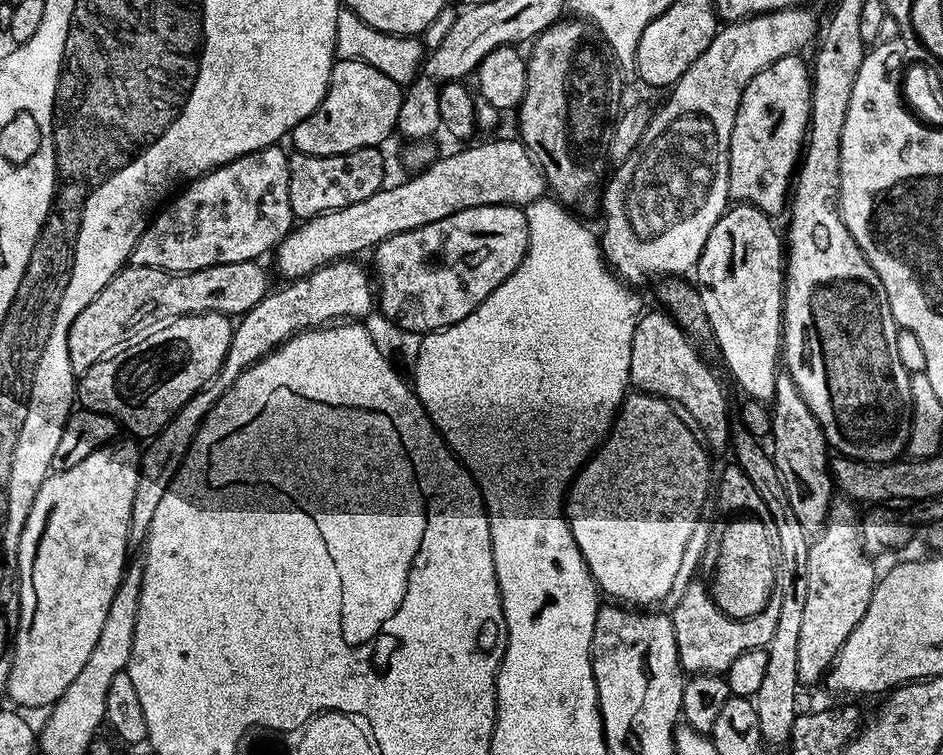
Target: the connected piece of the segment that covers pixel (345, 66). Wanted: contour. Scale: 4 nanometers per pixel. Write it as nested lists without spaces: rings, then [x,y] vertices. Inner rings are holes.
[[[337,59],[322,102],[292,129],[291,147],[311,156],[333,156],[383,145],[383,140],[396,132],[401,95],[401,85],[374,66],[360,60]]]

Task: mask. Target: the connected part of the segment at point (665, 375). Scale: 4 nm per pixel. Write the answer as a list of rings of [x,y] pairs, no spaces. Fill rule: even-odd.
[[[645,311],[636,323],[628,371],[631,387],[679,406],[689,417],[692,415],[696,419],[695,427],[709,453],[727,453],[730,423],[728,400],[715,374],[704,365],[697,346],[689,340],[680,325],[668,318],[664,320],[665,313],[660,312]]]

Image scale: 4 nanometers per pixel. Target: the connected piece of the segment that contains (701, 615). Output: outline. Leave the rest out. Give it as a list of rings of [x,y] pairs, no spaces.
[[[692,580],[685,586],[688,595],[688,620],[696,627],[696,637],[688,641],[684,630],[677,631],[676,645],[680,651],[680,667],[688,674],[724,674],[727,673],[730,662],[738,658],[746,650],[758,647],[757,641],[747,632],[749,621],[736,620],[733,616],[720,611],[715,604],[706,602],[706,584],[700,580]]]

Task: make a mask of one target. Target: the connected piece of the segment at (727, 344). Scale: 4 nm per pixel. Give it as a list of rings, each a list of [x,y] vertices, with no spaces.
[[[733,203],[718,218],[714,230],[710,230],[710,238],[706,238],[706,246],[700,252],[700,257],[694,269],[694,287],[701,296],[702,308],[706,312],[706,318],[713,328],[714,348],[720,351],[720,356],[724,359],[724,364],[728,367],[728,372],[732,375],[732,380],[745,393],[743,394],[749,400],[759,400],[761,402],[770,402],[776,397],[776,377],[778,375],[778,365],[782,360],[782,337],[784,334],[784,265],[786,263],[786,248],[782,243],[782,236],[776,233],[776,228],[772,225],[773,217],[764,212],[761,208],[756,208],[752,204]]]

